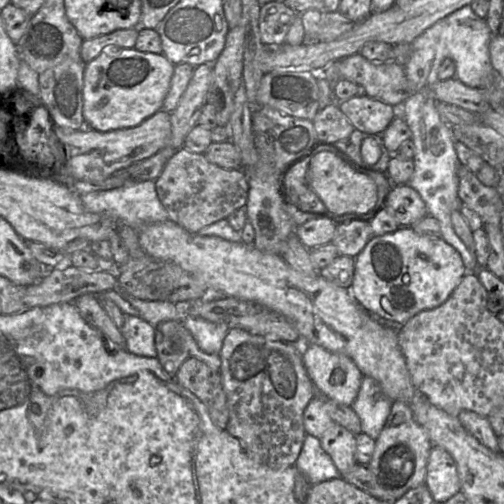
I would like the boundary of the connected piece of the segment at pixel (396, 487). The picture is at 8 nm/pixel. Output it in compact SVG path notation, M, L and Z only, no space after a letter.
M401 400L394 401L385 425L375 440L372 458L367 464L376 479L376 489L372 489L371 495L393 503L410 489L424 484L432 447L427 431L414 420L409 405Z

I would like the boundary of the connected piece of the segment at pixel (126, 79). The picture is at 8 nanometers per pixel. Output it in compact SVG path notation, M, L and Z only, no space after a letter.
M106 46L94 60L85 65L83 117L87 127L100 132L108 132L139 125L162 109L173 72L174 64L163 54L141 52L135 48Z

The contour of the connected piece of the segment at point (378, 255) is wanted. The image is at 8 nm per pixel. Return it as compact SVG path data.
M411 227L372 236L355 257L350 291L378 320L402 325L419 312L444 303L466 274L459 252L441 237L420 235Z

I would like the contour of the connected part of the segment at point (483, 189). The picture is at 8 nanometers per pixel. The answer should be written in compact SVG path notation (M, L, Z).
M460 165L457 175L461 203L475 211L483 223L500 226L503 214L501 190L481 183L477 175L464 165Z

